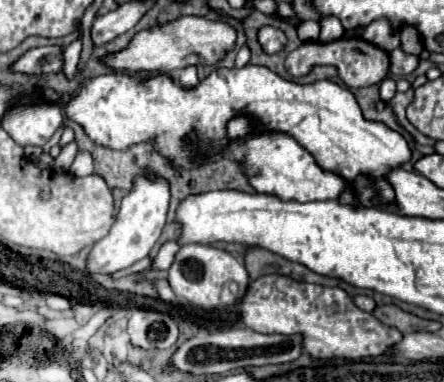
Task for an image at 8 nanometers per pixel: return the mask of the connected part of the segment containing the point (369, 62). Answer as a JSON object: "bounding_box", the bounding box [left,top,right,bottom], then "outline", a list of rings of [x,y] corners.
{"bounding_box":[285,38,389,88],"outline":[[[339,38],[329,44],[321,42],[307,42],[297,52],[291,52],[285,59],[286,70],[294,77],[301,77],[309,73],[309,70],[317,64],[333,64],[339,70],[341,80],[349,88],[361,88],[371,86],[375,82],[381,82],[389,72],[389,54],[383,52],[379,46],[365,42],[361,38]]]}

